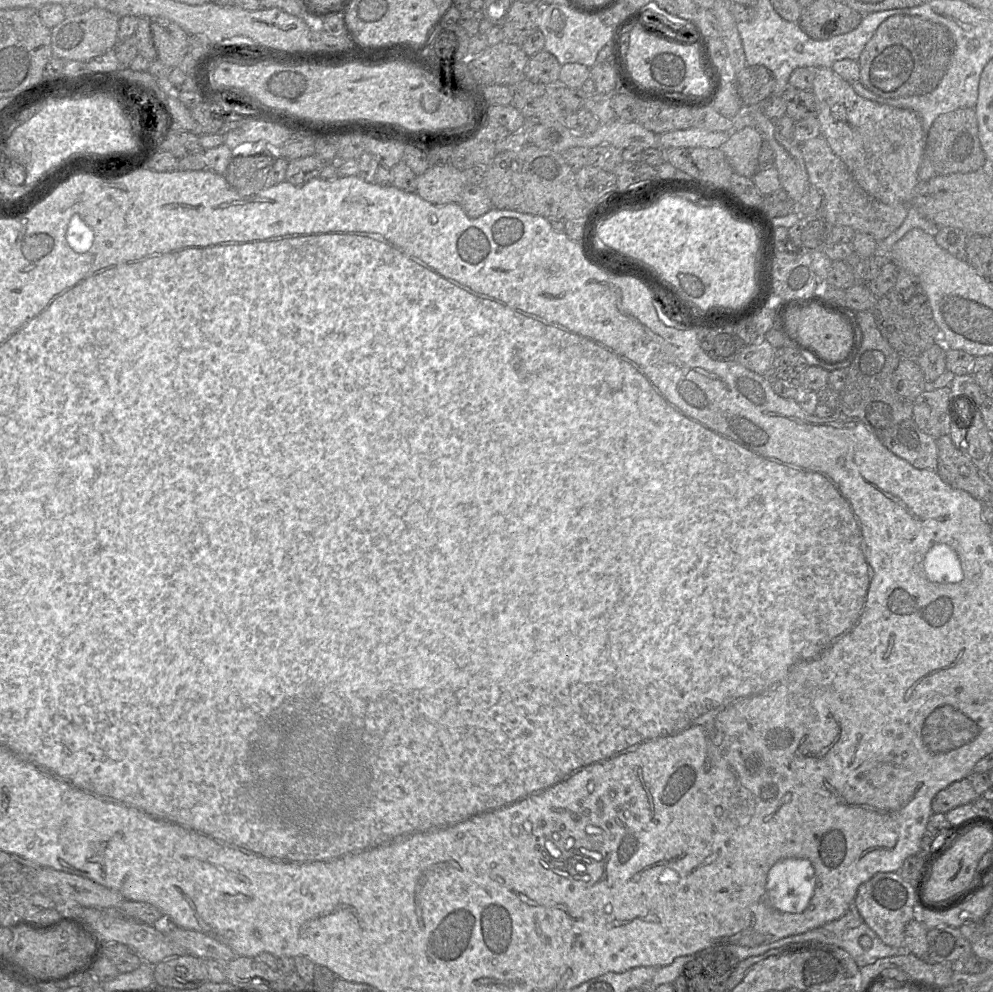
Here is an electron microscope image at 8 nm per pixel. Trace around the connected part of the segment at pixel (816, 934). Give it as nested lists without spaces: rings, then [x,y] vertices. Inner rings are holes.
[[[851,906],[847,910],[847,912],[840,918],[801,934],[790,935],[781,938],[779,940],[776,940],[774,942],[764,943],[758,946],[741,946],[736,944],[728,944],[726,945],[726,947],[733,955],[735,955],[738,958],[739,961],[741,961],[750,956],[758,956],[770,949],[778,948],[782,945],[795,942],[820,942],[840,947],[850,954],[850,956],[853,958],[853,960],[855,961],[855,963],[858,965],[859,968],[872,964],[878,959],[894,955],[900,955],[903,953],[910,953],[907,952],[907,950],[903,947],[902,948],[892,947],[881,941],[881,939],[877,936],[877,934],[864,922],[861,915],[854,906]],[[863,935],[869,936],[872,940],[872,946],[870,947],[869,950],[863,949],[862,946],[859,944],[859,938]]]

